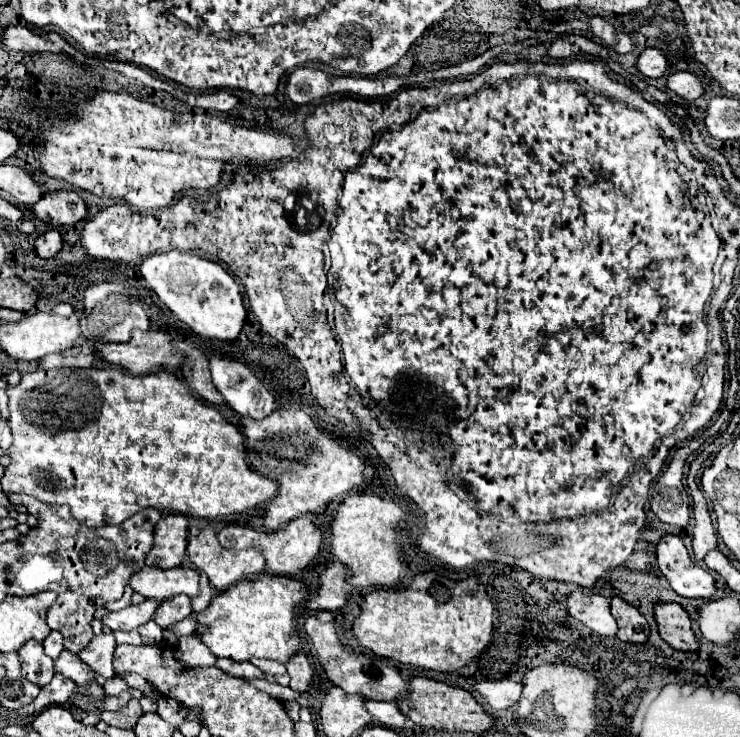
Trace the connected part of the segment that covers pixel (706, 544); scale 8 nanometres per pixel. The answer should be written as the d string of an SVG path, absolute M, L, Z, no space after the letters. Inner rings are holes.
M699 462L691 464L689 476L687 476L687 486L693 498L693 518L695 518L695 528L693 528L693 552L697 560L703 560L705 554L713 548L717 548L719 538L717 532L711 524L711 516L709 516L709 508L707 508L707 500L701 494L699 486L697 486L697 472L699 472Z

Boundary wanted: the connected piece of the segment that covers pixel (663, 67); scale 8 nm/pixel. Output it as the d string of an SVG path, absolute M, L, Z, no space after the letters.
M647 48L637 60L637 68L647 78L661 78L669 68L669 60L665 58L665 54L661 50Z

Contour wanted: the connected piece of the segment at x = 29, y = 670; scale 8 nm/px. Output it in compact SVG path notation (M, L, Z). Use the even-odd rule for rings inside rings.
M29 640L19 648L19 658L21 658L21 674L29 682L37 686L45 686L51 682L55 670L53 670L53 660L45 656L43 644L37 640Z

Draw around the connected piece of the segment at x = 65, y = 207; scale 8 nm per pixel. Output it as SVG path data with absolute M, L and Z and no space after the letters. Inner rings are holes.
M47 192L37 204L33 204L31 212L51 226L61 226L81 222L89 208L77 192Z

